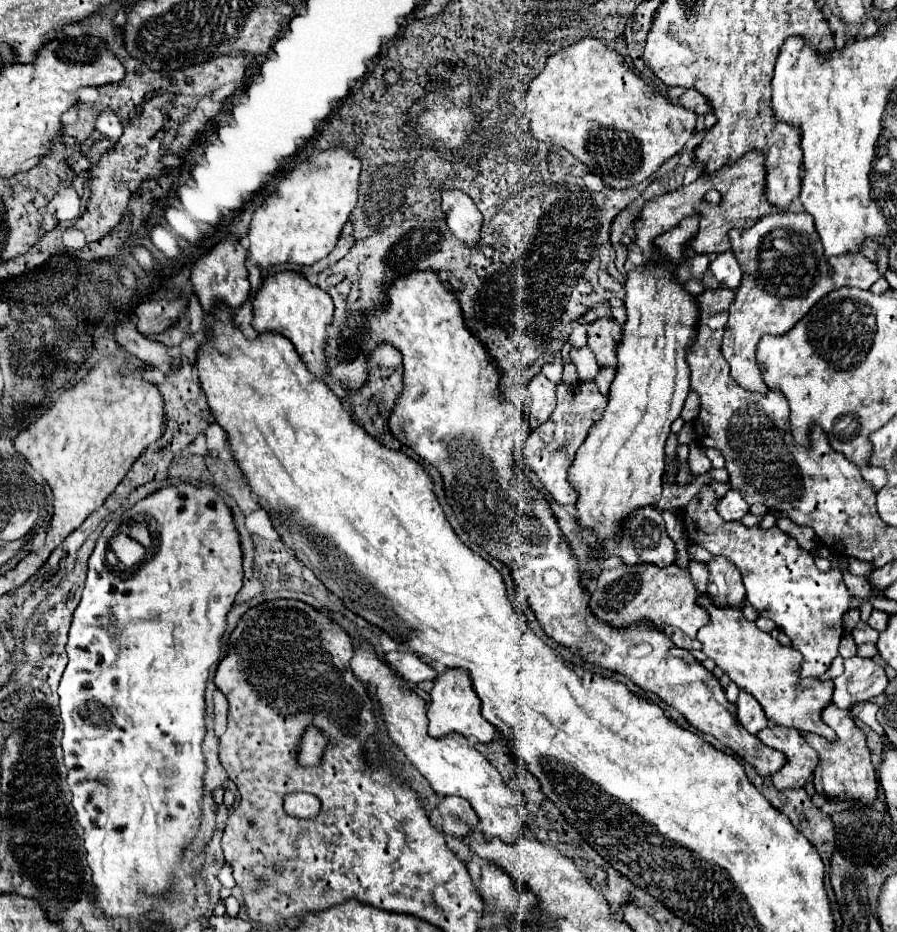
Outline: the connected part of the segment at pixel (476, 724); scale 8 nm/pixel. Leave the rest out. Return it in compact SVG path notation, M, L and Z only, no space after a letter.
M447 669L445 673L437 675L431 689L431 705L427 709L429 719L429 735L431 737L443 737L451 731L457 731L465 737L473 737L481 743L489 743L495 735L495 727L479 717L479 697L473 691L473 685L469 675L462 669Z

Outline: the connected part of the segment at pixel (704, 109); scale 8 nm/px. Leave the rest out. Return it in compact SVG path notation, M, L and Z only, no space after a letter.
M688 89L683 95L671 97L673 103L679 103L688 110L695 112L698 115L704 115L712 112L712 107L707 102L707 99L695 89Z

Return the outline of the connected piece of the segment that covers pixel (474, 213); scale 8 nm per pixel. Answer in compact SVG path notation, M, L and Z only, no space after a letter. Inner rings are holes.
M447 189L441 193L441 207L453 235L467 245L475 245L483 225L483 217L473 199L461 189Z

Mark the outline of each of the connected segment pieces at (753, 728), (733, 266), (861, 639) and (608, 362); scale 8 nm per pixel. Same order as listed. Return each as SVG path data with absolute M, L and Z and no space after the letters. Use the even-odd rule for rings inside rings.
M741 691L739 699L737 699L737 721L749 731L749 733L759 733L761 729L767 727L767 717L761 709L761 705L757 703L757 699L753 699L753 695Z
M725 251L725 253L715 255L711 259L709 269L713 271L713 275L721 283L721 287L727 287L727 289L733 289L733 291L739 287L739 283L743 279L743 271L741 271L733 251Z
M860 621L851 632L851 636L857 645L866 642L873 642L876 644L879 638L879 633L869 627L866 622Z
M597 319L587 329L589 349L595 353L601 367L615 367L615 345L621 339L621 325L615 319Z

